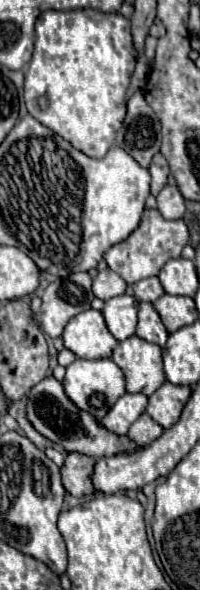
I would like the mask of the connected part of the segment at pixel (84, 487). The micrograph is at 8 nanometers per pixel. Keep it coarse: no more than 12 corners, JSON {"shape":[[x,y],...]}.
{"shape":[[66,453],[60,473],[72,497],[98,493],[92,483],[96,459]]}

